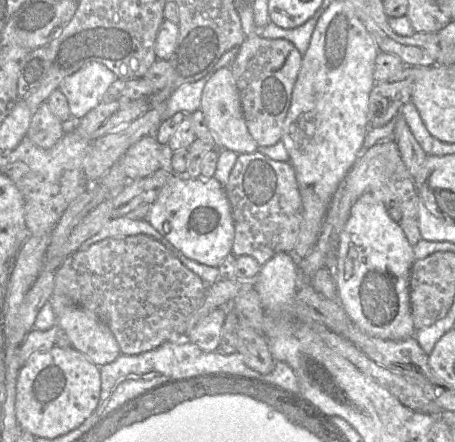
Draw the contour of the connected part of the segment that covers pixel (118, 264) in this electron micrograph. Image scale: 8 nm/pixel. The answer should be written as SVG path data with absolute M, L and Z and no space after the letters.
M138 234L125 238L106 238L86 250L80 248L67 257L55 271L54 290L48 299L55 315L66 306L78 306L105 323L118 342L121 354L138 355L164 342L187 337L187 322L203 304L208 285L184 266L161 242Z

